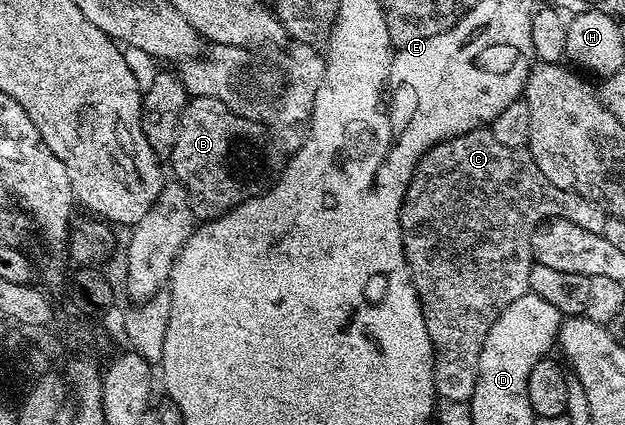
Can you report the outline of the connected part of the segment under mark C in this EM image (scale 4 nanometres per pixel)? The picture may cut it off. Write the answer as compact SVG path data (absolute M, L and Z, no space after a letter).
M481 128L466 132L462 136L454 136L450 140L439 142L437 146L424 153L422 160L416 165L416 171L410 180L408 191L404 194L404 203L400 209L400 227L404 237L404 255L412 273L412 282L416 285L416 294L420 298L422 316L426 320L426 332L430 332L430 340L432 341L434 384L436 385L437 399L444 401L445 398L448 402L471 403L474 396L474 384L478 380L478 360L482 352L482 344L490 332L493 320L507 306L514 304L514 300L518 300L518 296L529 293L528 277L534 261L532 257L532 234L536 227L549 218L565 218L574 224L578 224L578 228L586 228L586 232L603 234L608 217L609 215L604 207L597 202L592 202L590 199L582 197L581 194L575 194L573 190L563 190L554 184L550 184L550 180L546 180L546 176L542 176L542 172L531 154L524 150L506 148L506 144L498 144L498 140L494 140L491 129Z

